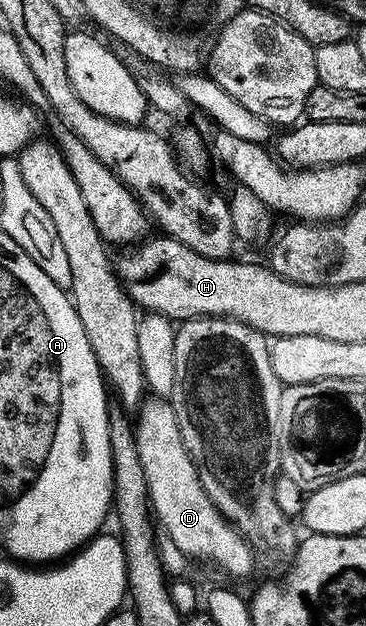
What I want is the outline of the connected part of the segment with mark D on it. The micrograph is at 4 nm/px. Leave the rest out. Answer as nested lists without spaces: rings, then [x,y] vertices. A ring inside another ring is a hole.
[[[146,399],[143,400],[138,415],[139,417],[136,417],[136,447],[140,451],[140,463],[144,466],[144,477],[148,479],[150,508],[161,532],[163,529],[170,536],[171,543],[180,552],[187,553],[190,557],[207,557],[208,560],[215,561],[224,572],[231,573],[234,577],[248,576],[254,569],[256,554],[246,538],[223,517],[222,512],[212,503],[212,499],[208,499],[200,483],[198,469],[184,447],[184,439],[180,439],[180,427],[174,414],[174,405],[166,399]]]

